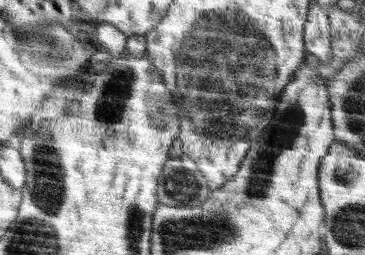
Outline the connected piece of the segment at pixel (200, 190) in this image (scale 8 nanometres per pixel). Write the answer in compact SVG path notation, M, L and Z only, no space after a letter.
M181 153L164 165L159 178L160 203L171 207L197 207L211 196L211 187L196 170L195 160Z

